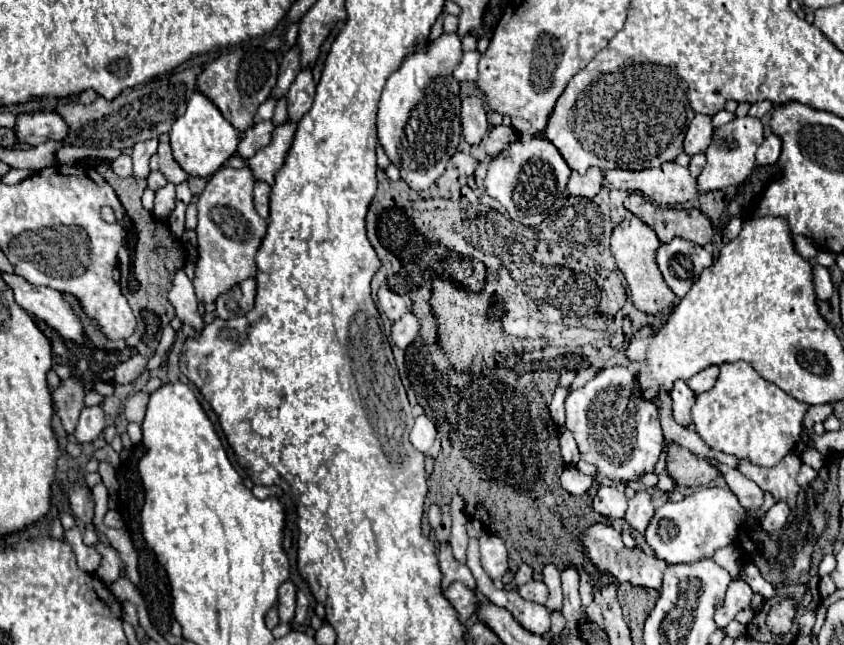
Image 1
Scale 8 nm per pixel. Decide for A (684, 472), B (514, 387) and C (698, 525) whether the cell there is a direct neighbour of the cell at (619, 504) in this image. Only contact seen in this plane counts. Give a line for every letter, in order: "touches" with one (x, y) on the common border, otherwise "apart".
A: apart
B: touches (597, 511)
C: apart

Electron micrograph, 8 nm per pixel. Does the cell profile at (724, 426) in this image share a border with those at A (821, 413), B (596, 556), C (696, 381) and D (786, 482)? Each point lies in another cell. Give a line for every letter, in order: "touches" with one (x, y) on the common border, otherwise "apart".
A: touches (802, 418)
B: apart
C: touches (713, 384)
D: touches (764, 465)

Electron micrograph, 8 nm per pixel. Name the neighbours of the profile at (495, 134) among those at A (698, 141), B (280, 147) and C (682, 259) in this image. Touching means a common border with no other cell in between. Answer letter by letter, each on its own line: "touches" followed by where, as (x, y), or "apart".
A: apart
B: apart
C: apart

